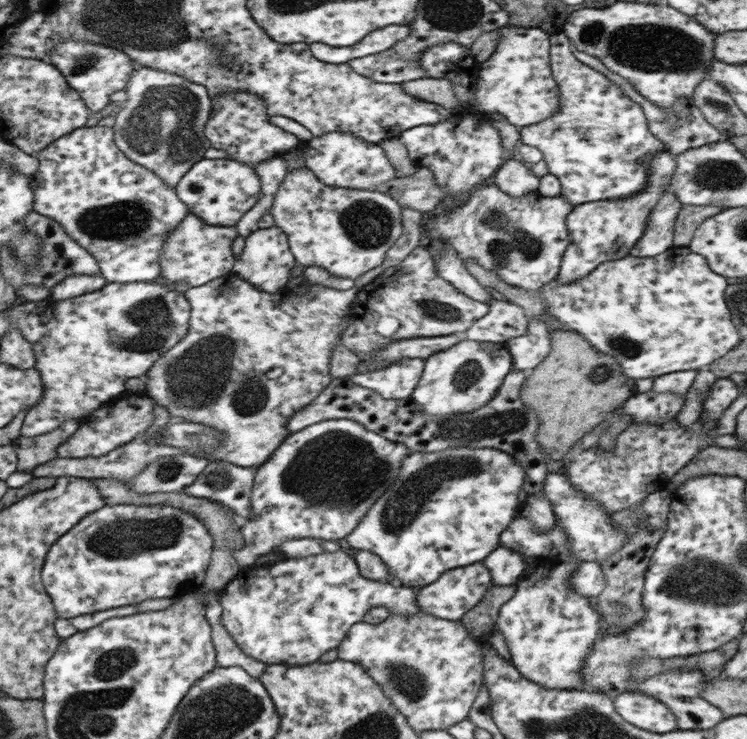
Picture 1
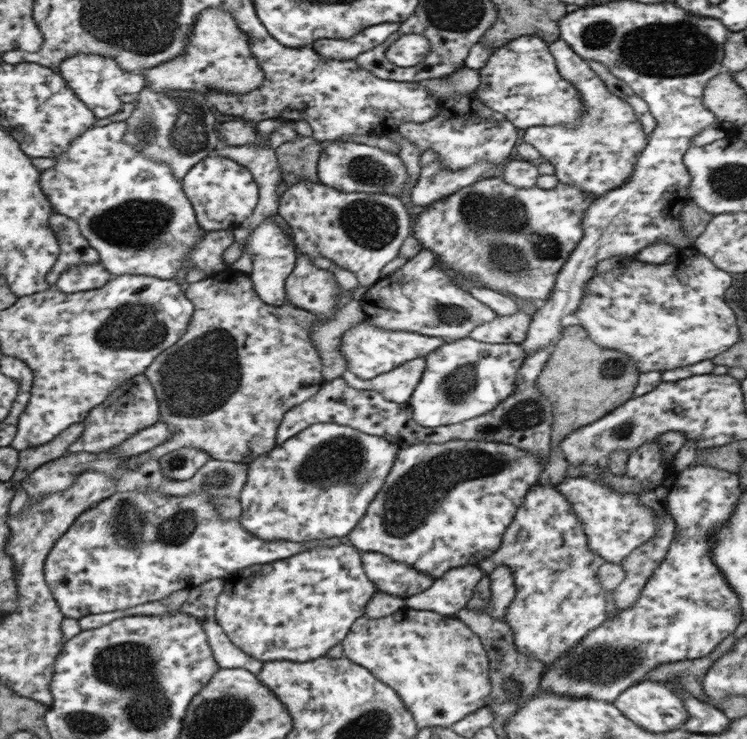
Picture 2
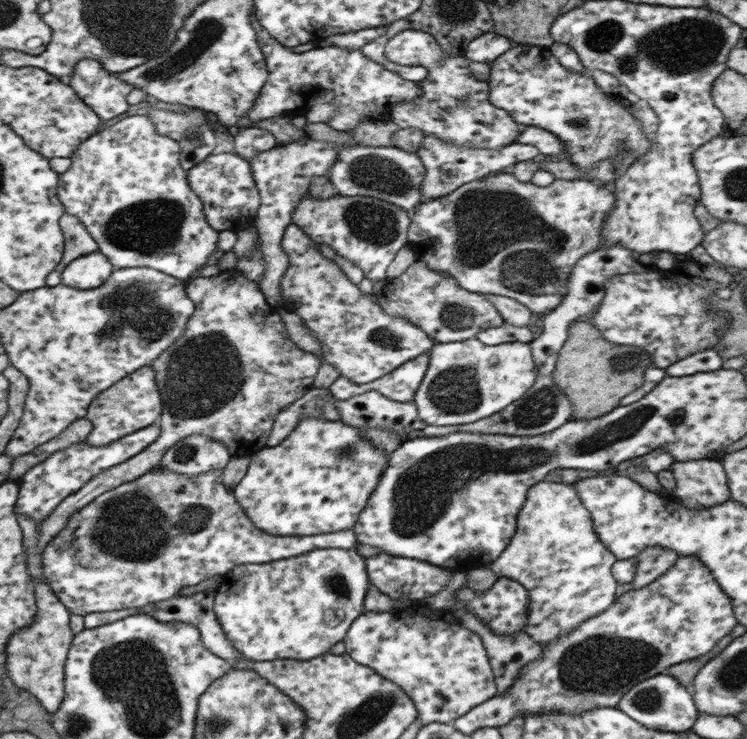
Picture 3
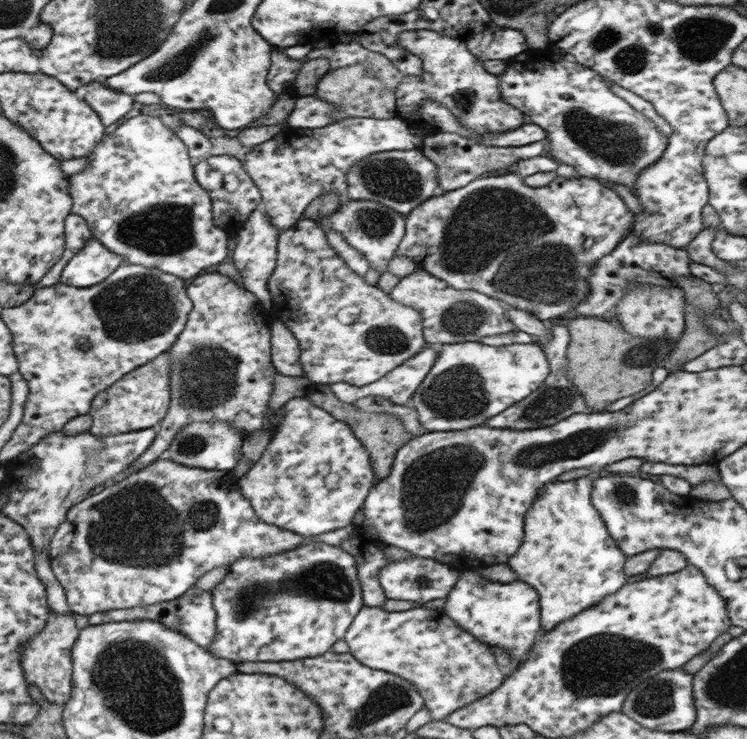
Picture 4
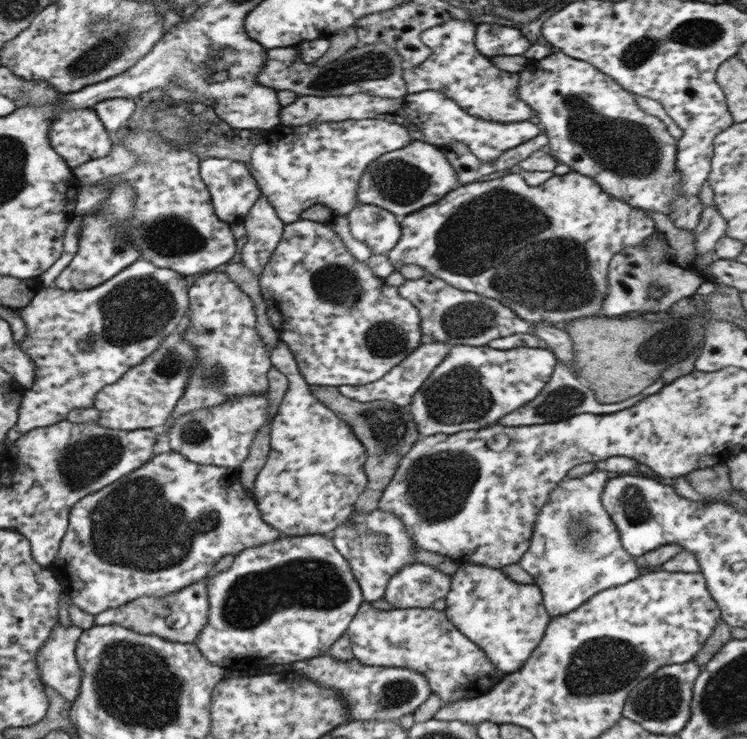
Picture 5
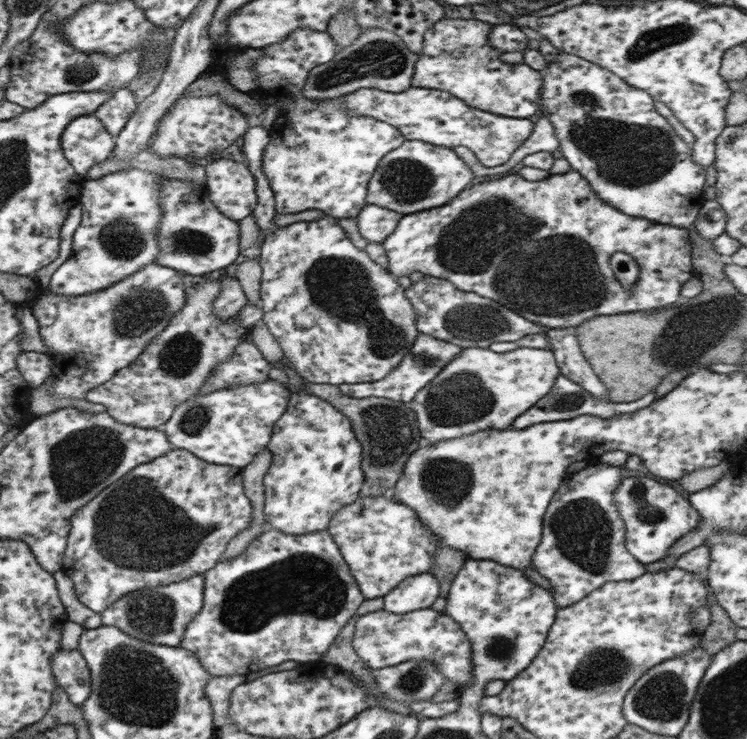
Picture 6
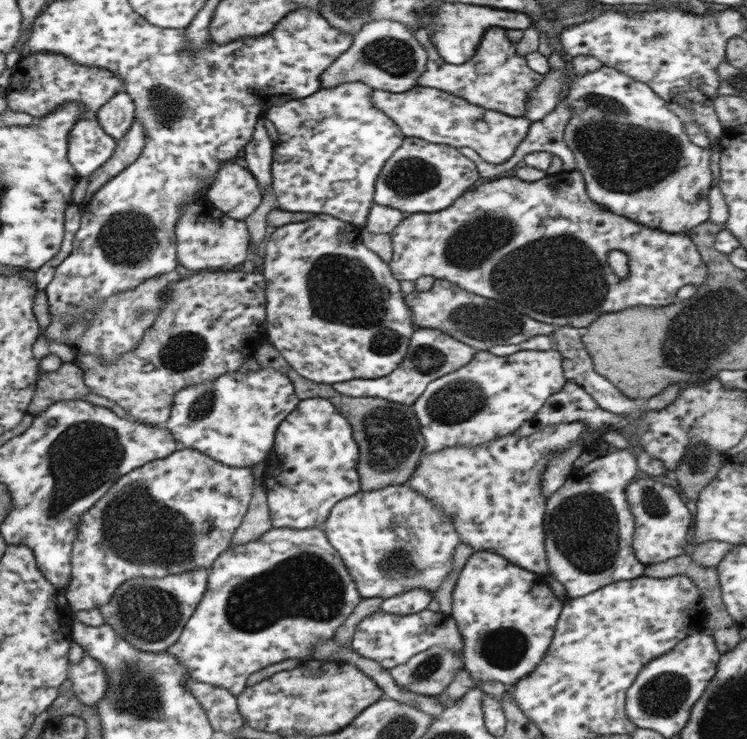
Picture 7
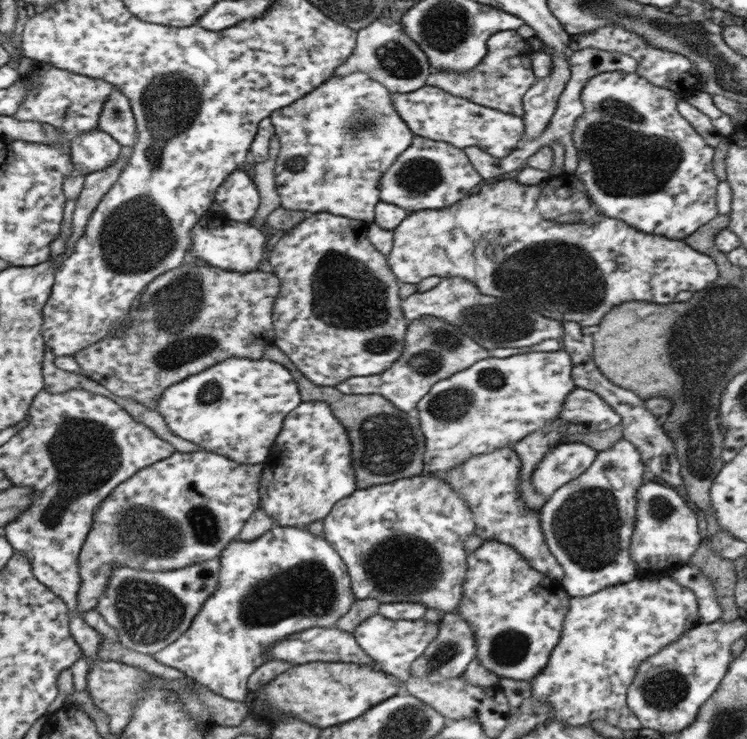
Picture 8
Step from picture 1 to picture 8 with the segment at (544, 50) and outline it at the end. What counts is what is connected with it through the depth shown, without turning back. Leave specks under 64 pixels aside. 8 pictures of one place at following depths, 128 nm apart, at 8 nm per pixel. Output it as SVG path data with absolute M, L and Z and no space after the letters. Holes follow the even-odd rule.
M613 71L599 73L589 78L583 85L583 89L581 89L579 99L581 100L583 111L581 116L575 119L572 130L572 143L578 154L578 163L572 174L577 176L584 184L588 199L598 209L599 213L612 219L622 220L645 234L663 236L673 240L685 239L685 237L691 235L700 226L707 224L718 214L716 211L715 191L719 181L713 175L713 168L711 167L713 147L709 146L689 122L678 113L676 109L676 104L680 101L678 95L665 88L649 84L635 72Z

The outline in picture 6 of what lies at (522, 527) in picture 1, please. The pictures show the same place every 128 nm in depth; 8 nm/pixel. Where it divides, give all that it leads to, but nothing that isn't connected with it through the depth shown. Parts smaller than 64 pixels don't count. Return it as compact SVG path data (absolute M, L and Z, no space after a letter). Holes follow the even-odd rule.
M590 461L583 469L562 480L542 516L540 539L533 551L530 564L531 569L550 582L548 590L557 609L579 602L603 583L634 580L645 573L644 564L635 560L626 551L624 524L615 509L614 490L623 479L623 468Z

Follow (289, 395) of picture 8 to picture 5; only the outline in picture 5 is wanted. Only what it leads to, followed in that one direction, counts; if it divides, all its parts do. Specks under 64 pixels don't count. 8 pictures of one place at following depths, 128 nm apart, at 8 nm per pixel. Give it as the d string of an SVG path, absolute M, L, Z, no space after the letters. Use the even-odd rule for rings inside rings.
M260 392L260 394L233 396L231 400L226 400L221 404L186 412L172 420L172 425L167 428L167 444L172 452L179 453L191 463L238 469L247 458L251 440L255 440L258 428L271 420L266 413L267 405L266 392Z

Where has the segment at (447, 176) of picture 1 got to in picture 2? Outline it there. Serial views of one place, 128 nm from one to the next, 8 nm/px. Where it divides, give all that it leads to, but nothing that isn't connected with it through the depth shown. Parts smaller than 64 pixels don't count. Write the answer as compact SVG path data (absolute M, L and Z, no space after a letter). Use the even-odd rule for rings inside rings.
M477 92L453 93L445 99L435 99L438 104L438 113L425 122L402 122L396 131L414 144L419 152L428 150L434 152L440 160L442 168L459 170L467 168L480 160L488 162L505 161L511 148L517 142L517 128L503 115L493 112L477 101Z

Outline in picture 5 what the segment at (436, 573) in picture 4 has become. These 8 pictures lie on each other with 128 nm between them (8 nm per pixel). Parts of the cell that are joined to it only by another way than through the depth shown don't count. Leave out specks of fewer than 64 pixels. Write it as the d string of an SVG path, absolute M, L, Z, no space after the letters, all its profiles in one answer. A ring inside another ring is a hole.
M426 564L410 565L387 581L383 597L389 604L395 609L427 608L435 600L444 598L450 587L450 576Z

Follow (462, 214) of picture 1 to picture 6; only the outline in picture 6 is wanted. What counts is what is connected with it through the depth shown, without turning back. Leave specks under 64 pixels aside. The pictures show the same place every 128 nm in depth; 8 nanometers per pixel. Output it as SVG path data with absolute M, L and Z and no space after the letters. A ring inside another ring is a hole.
M568 170L535 182L523 180L517 173L512 173L467 186L441 206L402 215L381 246L388 260L387 271L394 277L420 272L445 279L461 292L475 293L511 308L511 312L519 312L525 320L546 329L560 329L581 324L583 320L579 318L673 305L680 296L679 288L694 272L689 257L691 245L687 245L687 240L688 229L629 216L600 201L577 171ZM614 252L628 254L640 268L638 279L629 292L623 290L608 265Z

